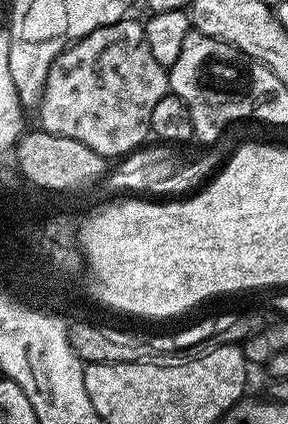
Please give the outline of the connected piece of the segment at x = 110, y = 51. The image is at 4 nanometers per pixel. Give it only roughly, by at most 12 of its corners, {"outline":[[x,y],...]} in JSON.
{"outline":[[144,24],[49,63],[39,127],[127,157],[170,92]]}

